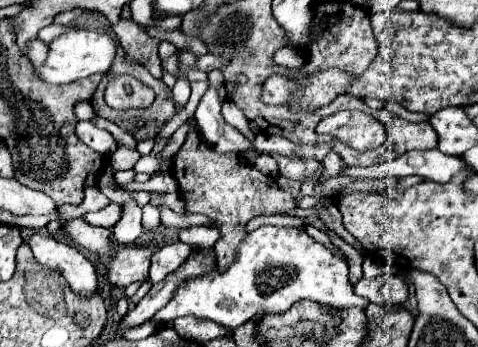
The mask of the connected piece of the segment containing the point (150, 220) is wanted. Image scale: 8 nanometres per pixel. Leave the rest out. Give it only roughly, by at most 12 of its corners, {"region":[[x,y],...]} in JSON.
{"region":[[146,204],[142,226],[154,230],[160,226],[160,212]]}

